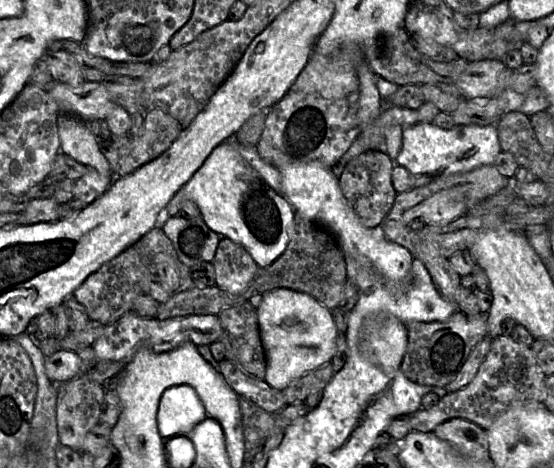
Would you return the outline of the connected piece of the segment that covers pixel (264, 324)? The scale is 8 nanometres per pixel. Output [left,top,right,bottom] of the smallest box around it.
[257,289,338,391]

